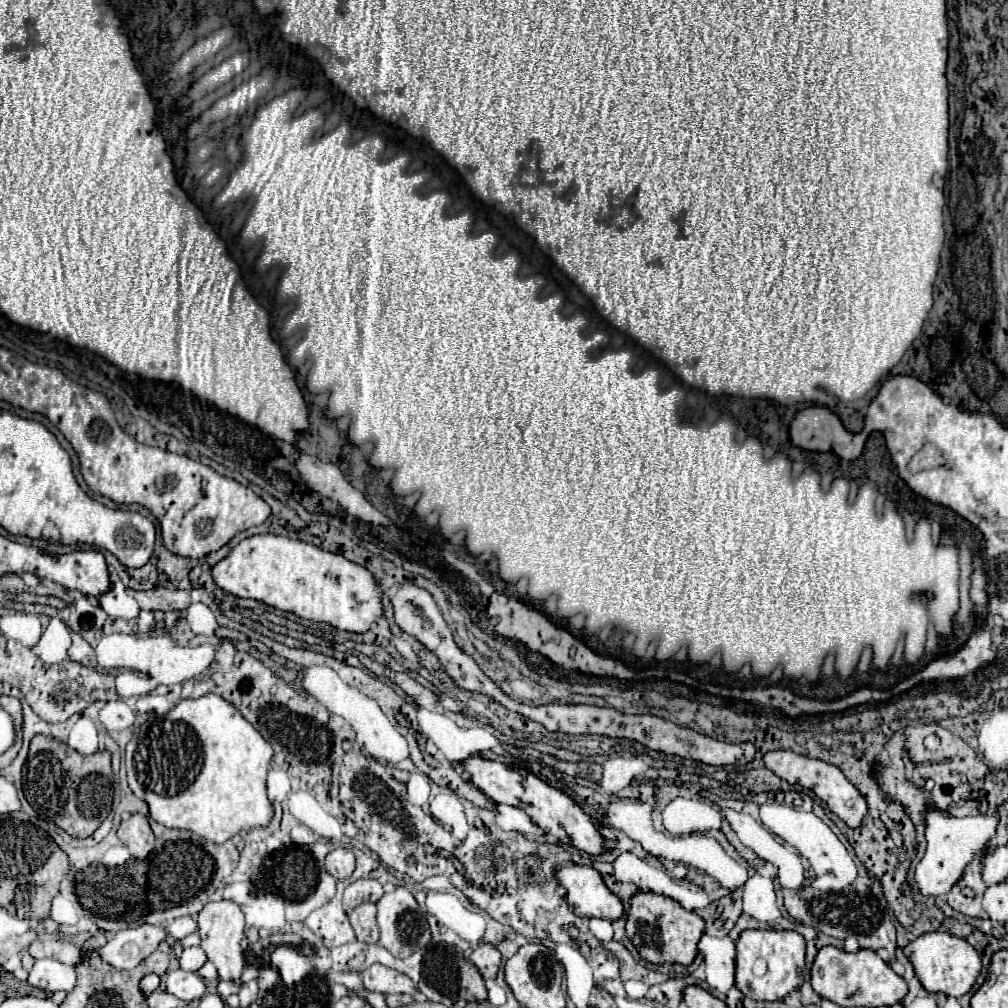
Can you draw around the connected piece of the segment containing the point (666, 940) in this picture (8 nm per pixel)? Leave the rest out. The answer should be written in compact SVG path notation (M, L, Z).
M638 891L630 897L626 919L626 935L638 949L640 957L650 963L680 963L690 965L696 957L696 945L704 933L704 919L694 911L686 911L678 901L652 891Z

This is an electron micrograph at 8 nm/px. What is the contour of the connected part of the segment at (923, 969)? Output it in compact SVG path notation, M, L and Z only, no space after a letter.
M942 931L924 933L918 939L910 941L904 947L904 955L914 965L914 971L926 991L932 991L932 993L942 991L948 997L960 997L968 993L972 985L976 983L976 977L980 975L980 969L982 969L978 951L966 939L950 935L950 933L942 933Z

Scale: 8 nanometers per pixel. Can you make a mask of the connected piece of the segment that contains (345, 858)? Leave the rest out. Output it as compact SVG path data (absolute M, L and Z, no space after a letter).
M340 847L340 849L334 849L332 853L326 855L326 871L342 881L342 879L348 879L352 873L354 873L354 867L356 867L356 859L354 859L354 853L346 847Z

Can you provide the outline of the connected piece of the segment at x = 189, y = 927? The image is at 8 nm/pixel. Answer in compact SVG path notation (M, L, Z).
M180 917L176 921L172 921L166 931L162 931L164 937L174 937L174 939L182 939L186 935L190 935L192 931L196 931L196 921L192 917Z

